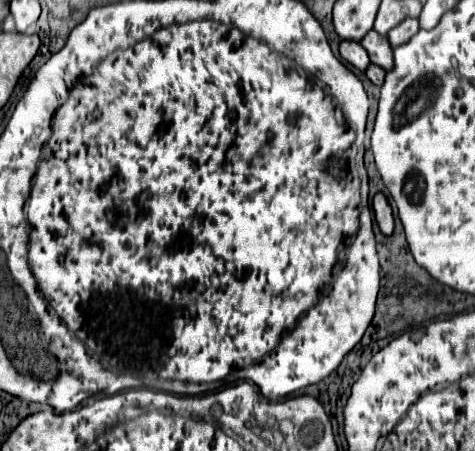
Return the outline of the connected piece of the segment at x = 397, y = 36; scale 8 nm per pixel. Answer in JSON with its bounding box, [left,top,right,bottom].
[388,17,420,47]

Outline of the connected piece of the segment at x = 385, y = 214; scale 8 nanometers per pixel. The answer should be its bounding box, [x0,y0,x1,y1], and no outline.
[372,193,394,235]

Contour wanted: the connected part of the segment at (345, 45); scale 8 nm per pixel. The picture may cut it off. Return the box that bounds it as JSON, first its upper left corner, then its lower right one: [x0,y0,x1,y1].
[340,41,370,71]

